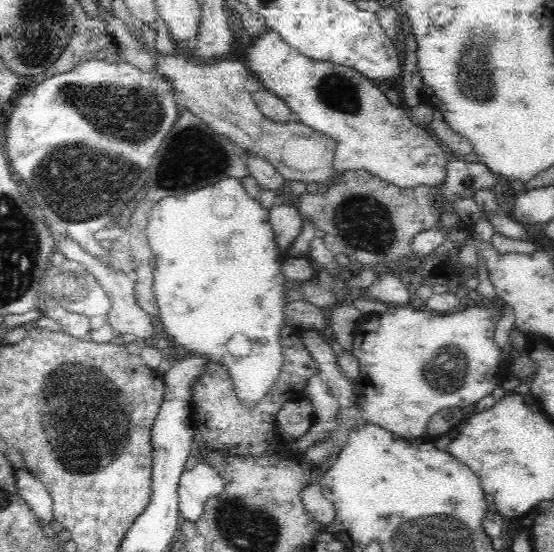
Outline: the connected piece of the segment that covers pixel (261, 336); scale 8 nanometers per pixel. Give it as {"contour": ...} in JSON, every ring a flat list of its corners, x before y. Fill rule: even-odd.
{"contour":[[226,177,220,183,212,183,182,197,160,199,160,203,150,210,146,237,156,258,152,292,156,296,166,338,184,347,188,353,206,356,211,363,220,363,230,372,236,396,242,404,251,406,260,401,275,384,284,363,280,330,284,325,282,309,286,291,282,287,282,257,274,243,269,210,248,195,240,180],[238,333,252,345,250,353,242,357,230,354,226,348,228,341]]}

